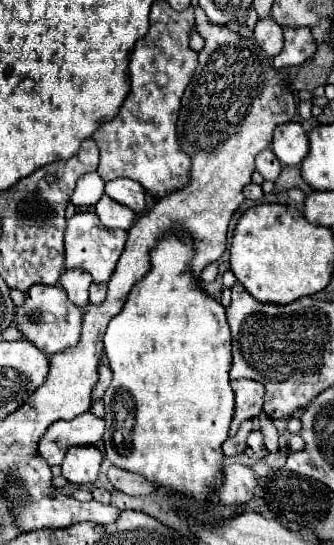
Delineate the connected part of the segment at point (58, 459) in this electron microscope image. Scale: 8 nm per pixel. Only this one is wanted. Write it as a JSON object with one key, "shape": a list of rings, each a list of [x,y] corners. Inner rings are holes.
{"shape":[[[91,411],[79,415],[71,421],[55,421],[49,425],[45,435],[39,441],[39,455],[47,459],[49,465],[61,465],[67,449],[95,445],[101,441],[105,431],[103,419],[95,417]]]}

